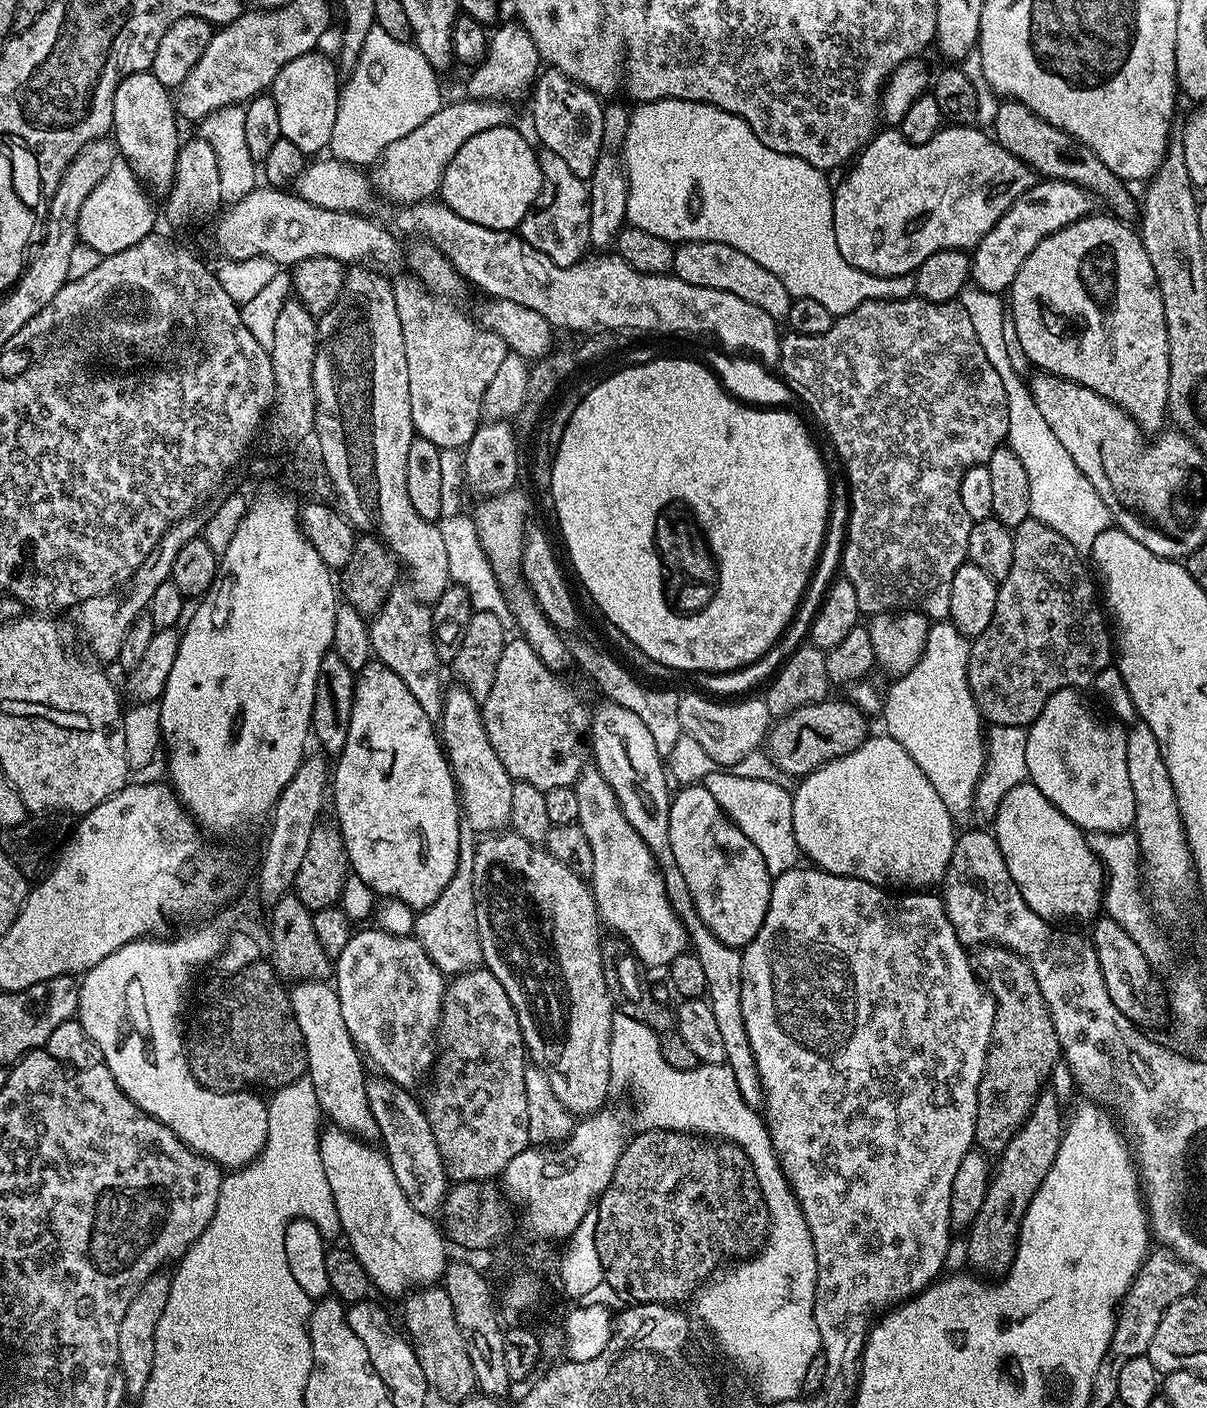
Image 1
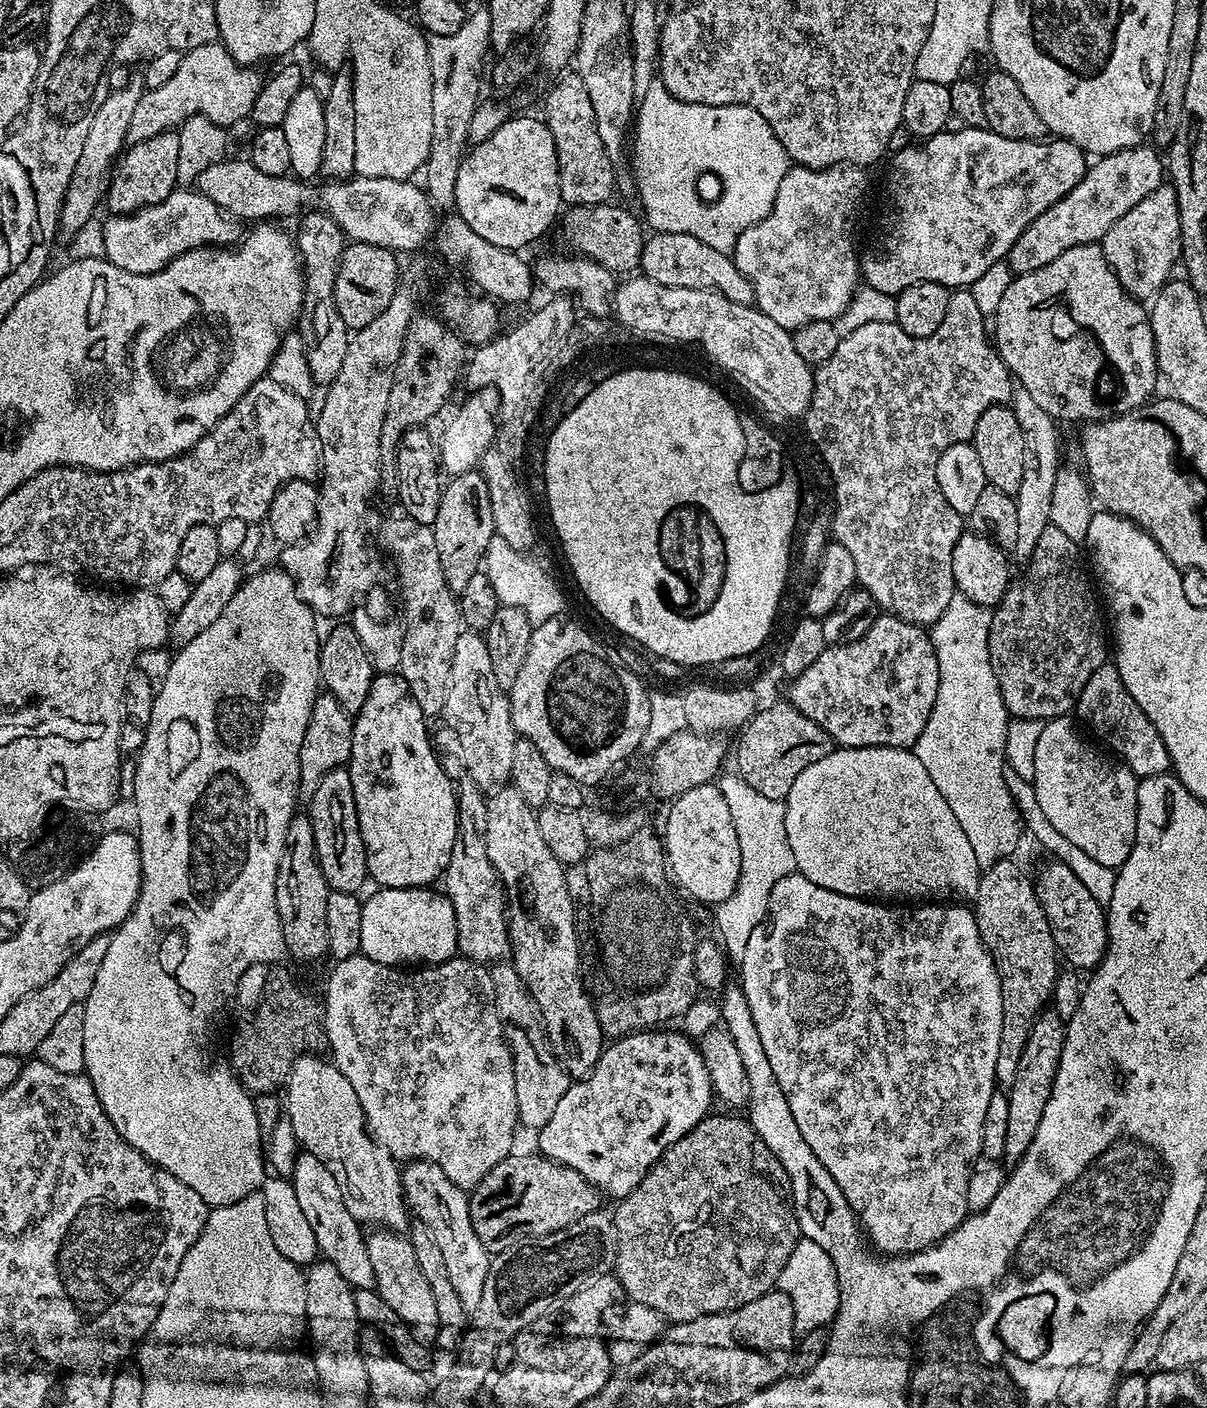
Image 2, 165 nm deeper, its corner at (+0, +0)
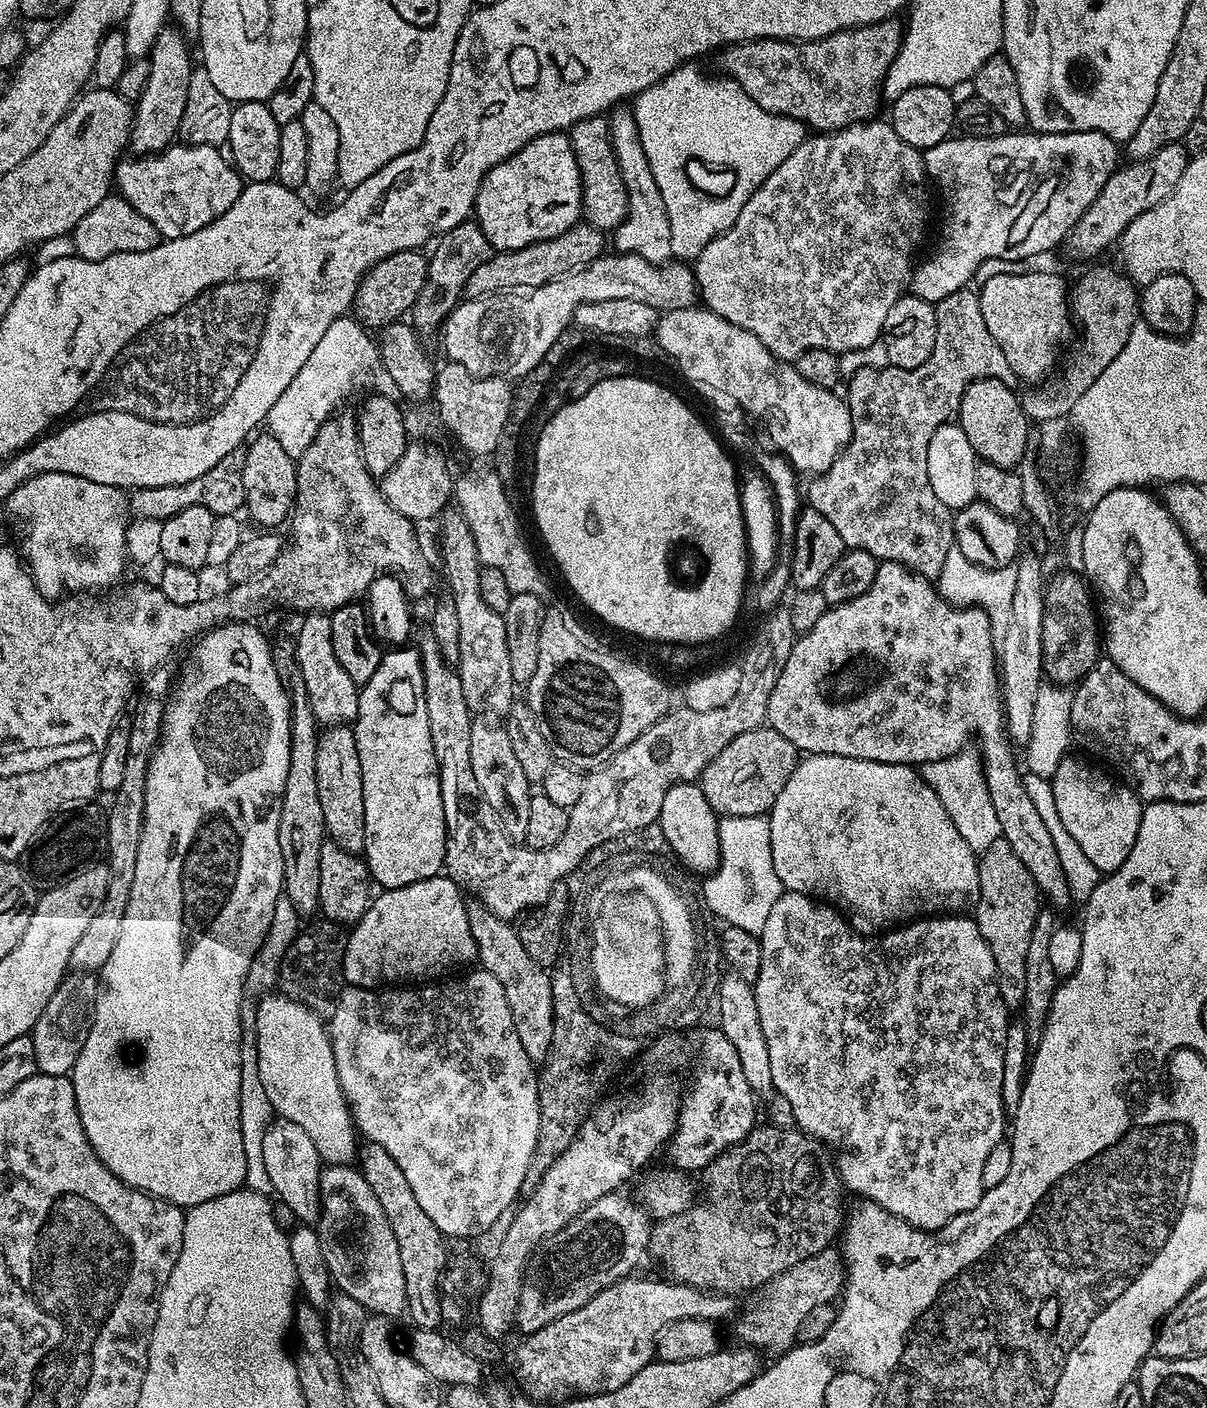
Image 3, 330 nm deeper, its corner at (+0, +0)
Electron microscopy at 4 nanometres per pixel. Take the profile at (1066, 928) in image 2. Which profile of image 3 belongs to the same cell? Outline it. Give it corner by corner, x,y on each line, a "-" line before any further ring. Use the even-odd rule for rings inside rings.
889,560
877,563
874,582
866,594
858,594
858,598
848,600
845,604
834,604
829,607
818,622
808,632
801,632
796,637
796,645
790,650
790,658
786,658
786,666
782,666
782,674
778,674
778,682
774,686
774,694
770,694
770,706
768,707
767,723
782,738
790,738
790,742
801,753
814,756
845,756
846,758
858,758
859,760
873,760
883,764
906,764
909,766
923,766
931,760
941,760
952,756
956,752
965,751
968,739
975,734
980,739
979,755
984,762
984,777
990,790
990,802
994,806
994,814
998,814
1000,823
1000,835
1010,847
1018,859
1030,870
1030,878
1034,878
1036,889
1041,897
1053,909
1061,910
1067,904
1073,903
1070,886
1066,880
1066,874
1062,872
1062,861
1058,858
1058,850
1054,846
1054,838
1050,838
1050,830
1046,830
1046,822
1042,822
1034,801
1030,794
1026,794
1026,786
1022,775
1018,756
1014,753
1014,745
1008,737
1005,728
1004,702
1002,699
1001,673
998,671
998,640
992,631
992,623
984,609
975,606
970,608
958,608
950,603
945,596
941,596
940,589
931,579
916,575
908,568
904,568
898,562

